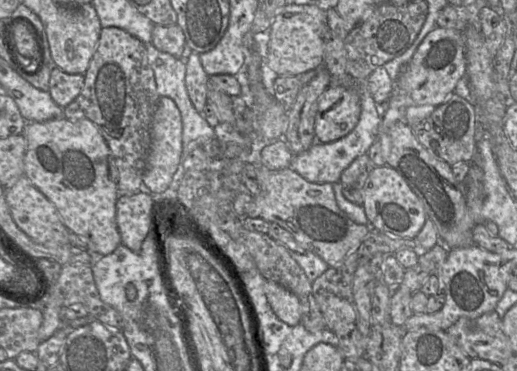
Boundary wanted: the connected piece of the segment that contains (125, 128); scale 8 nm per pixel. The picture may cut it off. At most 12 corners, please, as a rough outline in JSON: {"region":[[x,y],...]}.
{"region":[[104,27],[63,108],[99,128],[119,196],[143,174],[160,96],[146,47]]}

